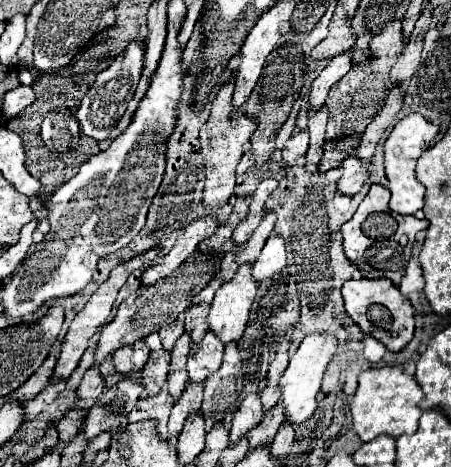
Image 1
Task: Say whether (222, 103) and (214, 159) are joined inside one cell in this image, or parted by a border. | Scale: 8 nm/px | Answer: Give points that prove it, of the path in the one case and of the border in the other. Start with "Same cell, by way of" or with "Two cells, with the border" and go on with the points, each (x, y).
Same cell, by way of (216, 131)

